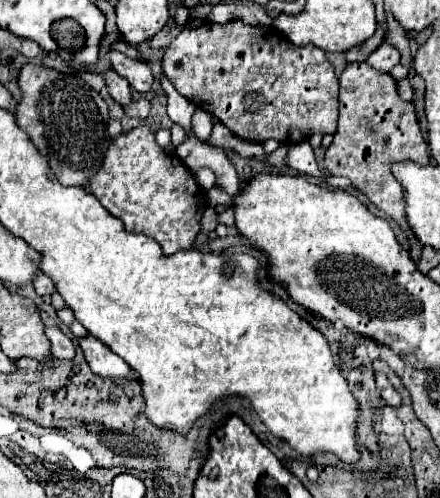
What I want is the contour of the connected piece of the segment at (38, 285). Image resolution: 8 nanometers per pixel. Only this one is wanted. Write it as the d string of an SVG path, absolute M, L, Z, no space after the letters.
M38 274L38 278L36 278L36 282L34 282L34 288L36 288L36 292L38 292L40 296L44 296L44 294L52 294L52 292L56 292L56 286L54 286L54 282L52 282L52 278L48 278L46 274Z

